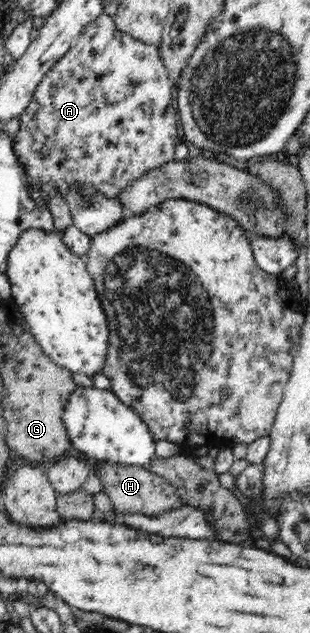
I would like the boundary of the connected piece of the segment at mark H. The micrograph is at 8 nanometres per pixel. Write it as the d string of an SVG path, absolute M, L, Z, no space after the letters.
M95 459L90 462L103 488L102 492L106 493L113 509L118 512L141 512L148 516L156 516L166 510L183 507L176 489L163 476L150 472L146 467L114 464Z

